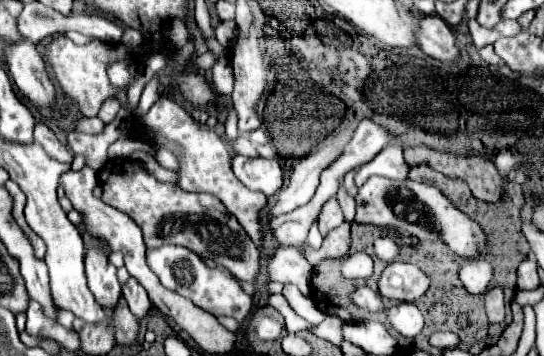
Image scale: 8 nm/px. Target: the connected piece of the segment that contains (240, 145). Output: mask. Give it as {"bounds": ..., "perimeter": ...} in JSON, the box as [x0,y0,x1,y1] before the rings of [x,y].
{"bounds":[223,136,259,158],"perimeter":[[[224,136],[223,140],[233,146],[233,151],[237,154],[247,158],[259,156],[255,146],[246,137],[239,136],[236,141],[230,141],[226,136]]]}

